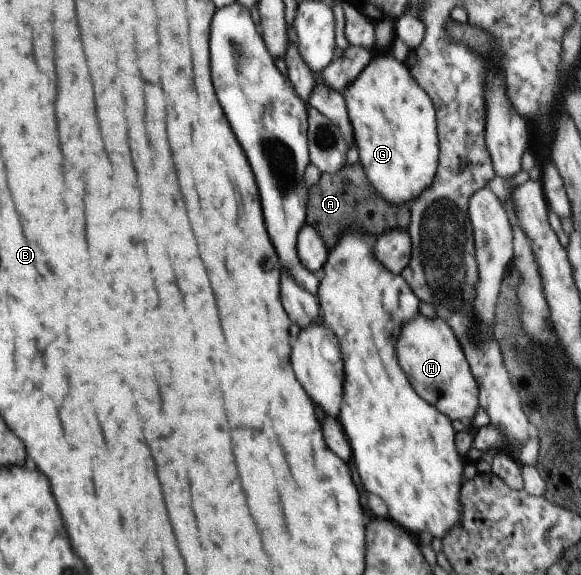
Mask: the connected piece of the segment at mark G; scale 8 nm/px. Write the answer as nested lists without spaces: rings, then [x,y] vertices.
[[[381,51],[343,94],[359,150],[359,162],[372,186],[392,204],[402,204],[428,188],[438,168],[437,114],[429,94],[411,75],[409,64]]]

